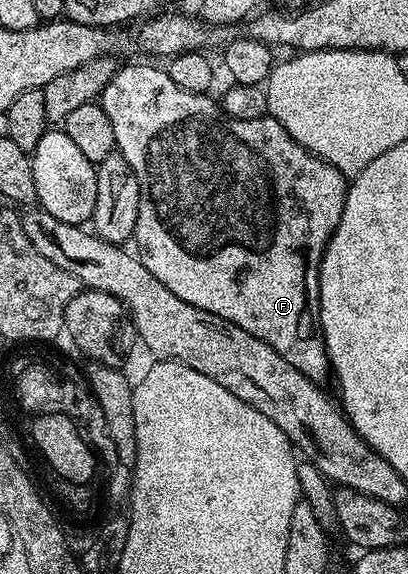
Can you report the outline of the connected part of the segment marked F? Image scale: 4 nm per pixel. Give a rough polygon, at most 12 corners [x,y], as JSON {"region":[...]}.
{"region":[[162,66],[101,102],[139,260],[328,378],[348,180]]}

